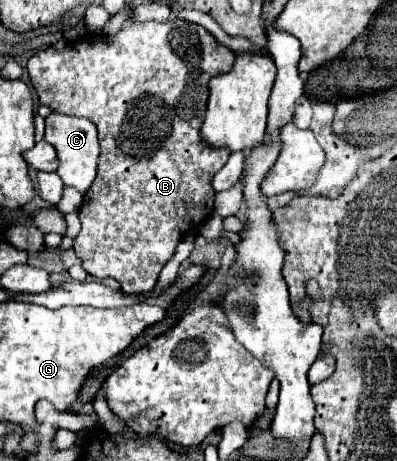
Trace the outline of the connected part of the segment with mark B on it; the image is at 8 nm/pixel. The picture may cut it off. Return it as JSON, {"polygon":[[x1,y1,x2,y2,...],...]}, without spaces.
{"polygon":[[179,19,165,23,125,21,121,31,113,37,87,35,85,39,69,43,63,51,49,47,29,59,27,71,37,89,39,103,63,115,71,113,75,117,85,117,99,129,101,153,97,177,79,209,81,233,73,243,89,275,101,279,113,277,121,283,125,293,149,293,183,239,181,233,173,233,185,231,185,225,177,221,203,221,207,213,213,213,215,191,211,179,227,163,231,152,205,147,199,127,205,119,211,77,227,73,233,63,235,53,217,43,209,31]]}

